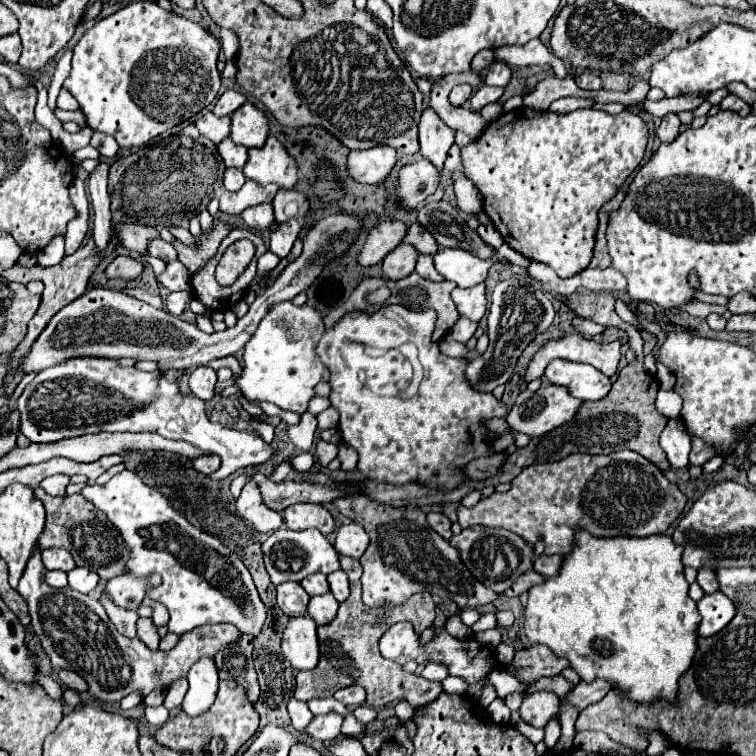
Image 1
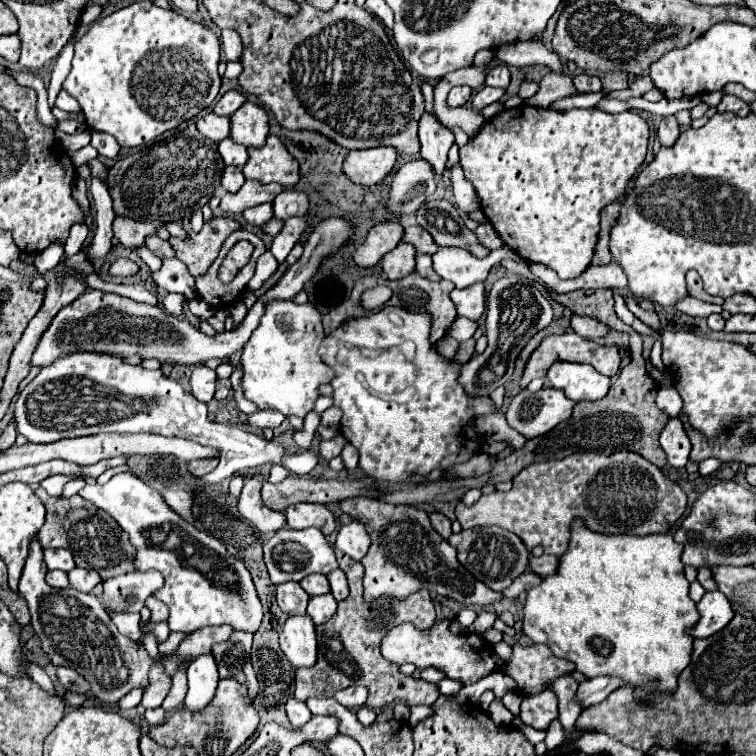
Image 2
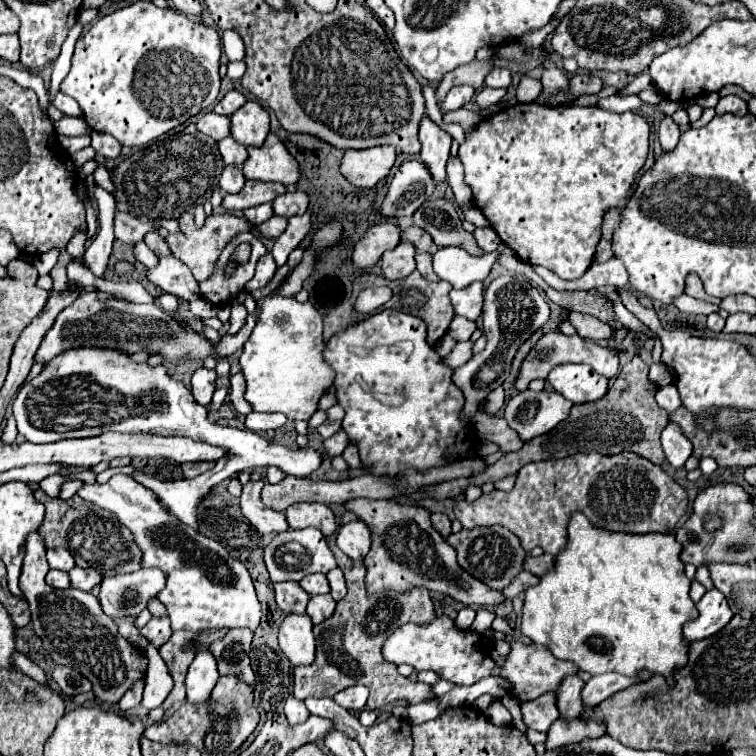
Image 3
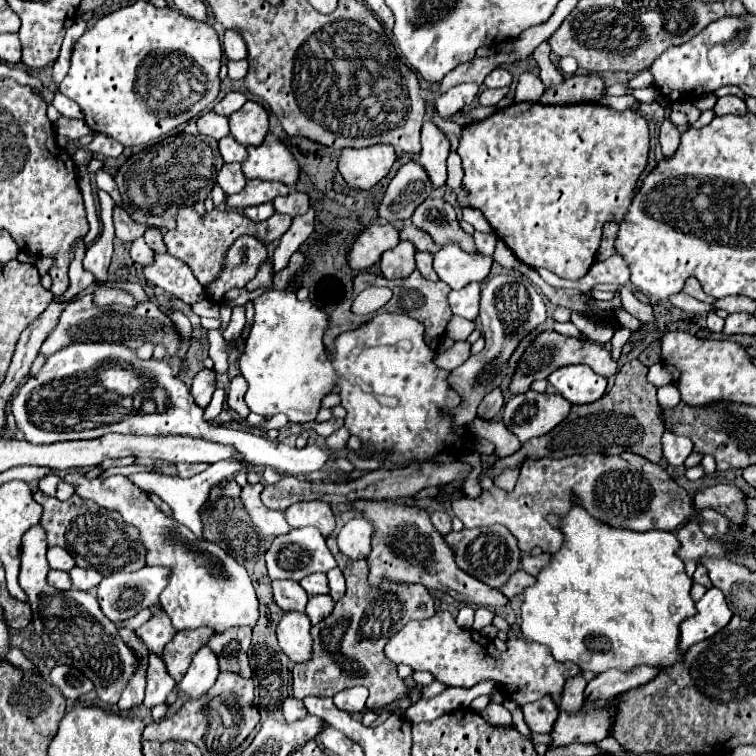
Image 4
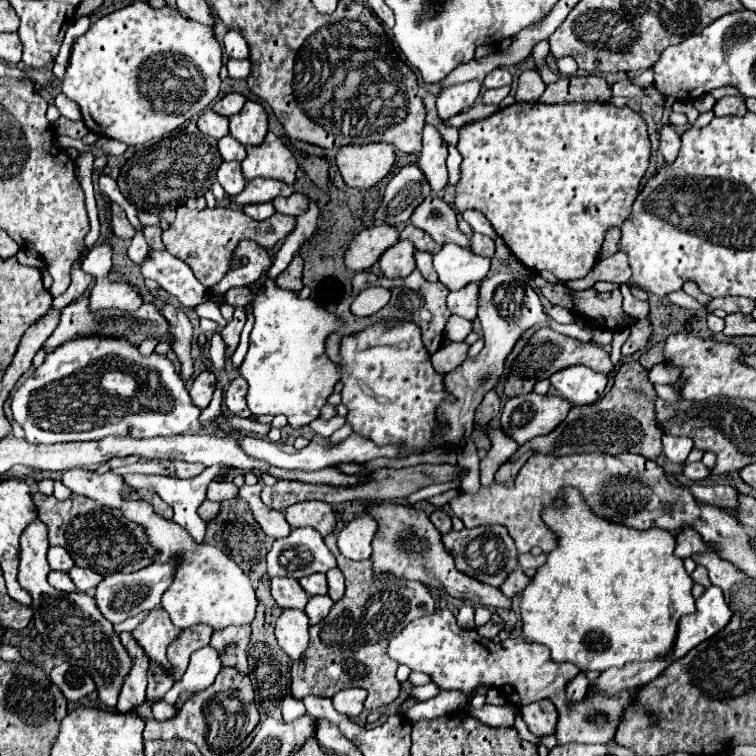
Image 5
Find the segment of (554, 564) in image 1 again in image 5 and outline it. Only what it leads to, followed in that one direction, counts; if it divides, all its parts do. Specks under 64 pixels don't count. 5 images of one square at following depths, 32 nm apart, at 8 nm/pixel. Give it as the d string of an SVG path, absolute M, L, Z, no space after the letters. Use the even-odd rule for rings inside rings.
M520 554L520 556L518 556L520 568L522 568L522 572L524 572L528 578L532 578L532 576L536 574L536 570L538 570L538 568L544 564L544 560L546 560L546 554L540 554L540 556Z

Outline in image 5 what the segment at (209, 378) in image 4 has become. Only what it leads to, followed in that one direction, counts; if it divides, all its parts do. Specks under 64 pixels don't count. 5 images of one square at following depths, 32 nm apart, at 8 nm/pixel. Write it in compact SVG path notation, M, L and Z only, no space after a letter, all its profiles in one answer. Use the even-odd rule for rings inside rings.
M204 370L192 382L192 388L190 388L192 404L196 404L198 408L206 408L210 404L210 400L212 400L214 390L216 390L216 376L214 376L214 372Z

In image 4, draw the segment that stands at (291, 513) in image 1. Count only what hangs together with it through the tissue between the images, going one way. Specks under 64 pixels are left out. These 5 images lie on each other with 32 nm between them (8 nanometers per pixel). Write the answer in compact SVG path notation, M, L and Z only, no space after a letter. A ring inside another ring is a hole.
M298 502L292 504L286 512L286 520L290 528L304 528L304 526L314 526L322 532L326 538L334 530L334 514L328 504L324 502Z

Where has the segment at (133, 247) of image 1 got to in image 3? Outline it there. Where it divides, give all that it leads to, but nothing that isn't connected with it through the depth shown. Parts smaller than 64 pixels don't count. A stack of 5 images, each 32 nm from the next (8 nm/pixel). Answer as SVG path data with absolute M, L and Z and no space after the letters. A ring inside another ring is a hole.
M116 210L114 228L116 228L116 238L118 240L122 240L124 244L136 244L138 240L144 238L146 232L154 230L154 224L140 224L140 220L128 216L126 212Z

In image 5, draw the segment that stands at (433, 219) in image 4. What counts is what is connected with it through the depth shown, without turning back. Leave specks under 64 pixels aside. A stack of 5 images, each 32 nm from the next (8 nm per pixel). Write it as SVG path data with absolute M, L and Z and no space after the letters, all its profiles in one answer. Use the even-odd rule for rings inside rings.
M428 196L412 214L412 224L420 230L424 230L426 234L432 236L432 240L446 244L446 242L454 242L460 244L464 248L470 248L470 240L468 236L464 236L458 230L456 224L456 212L438 196Z

